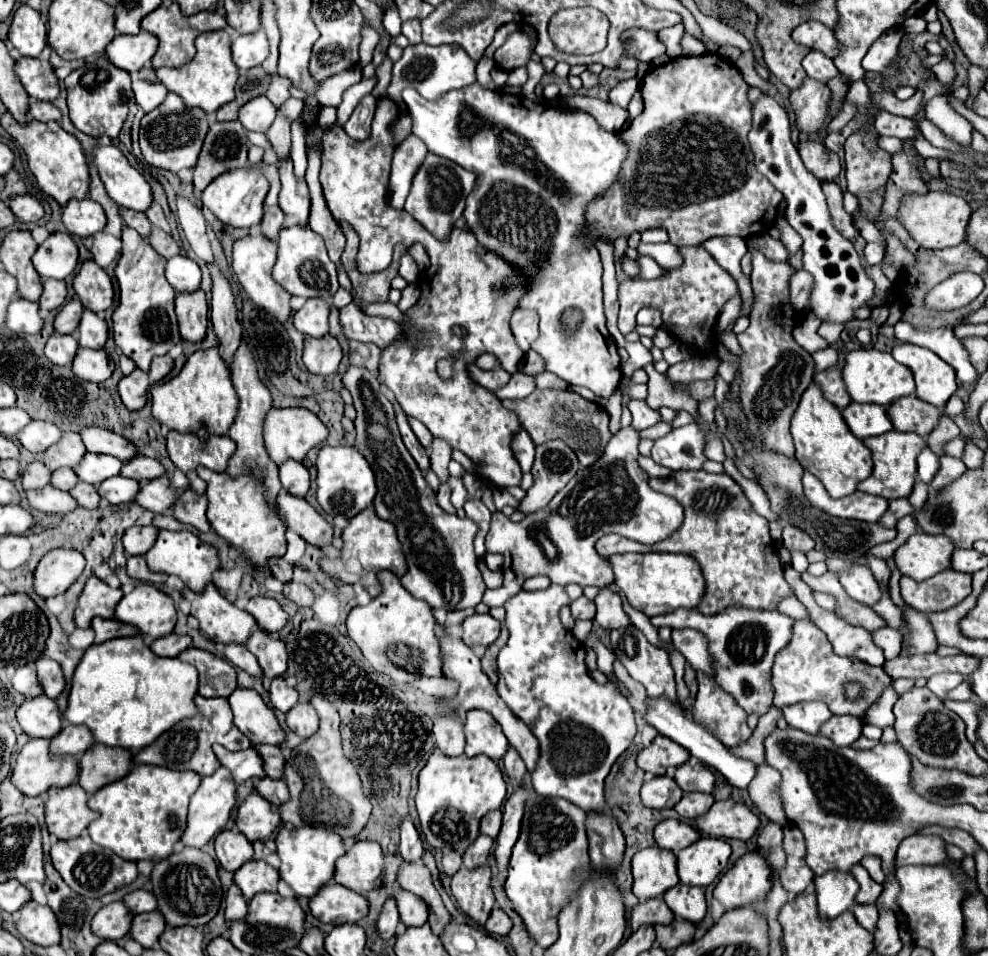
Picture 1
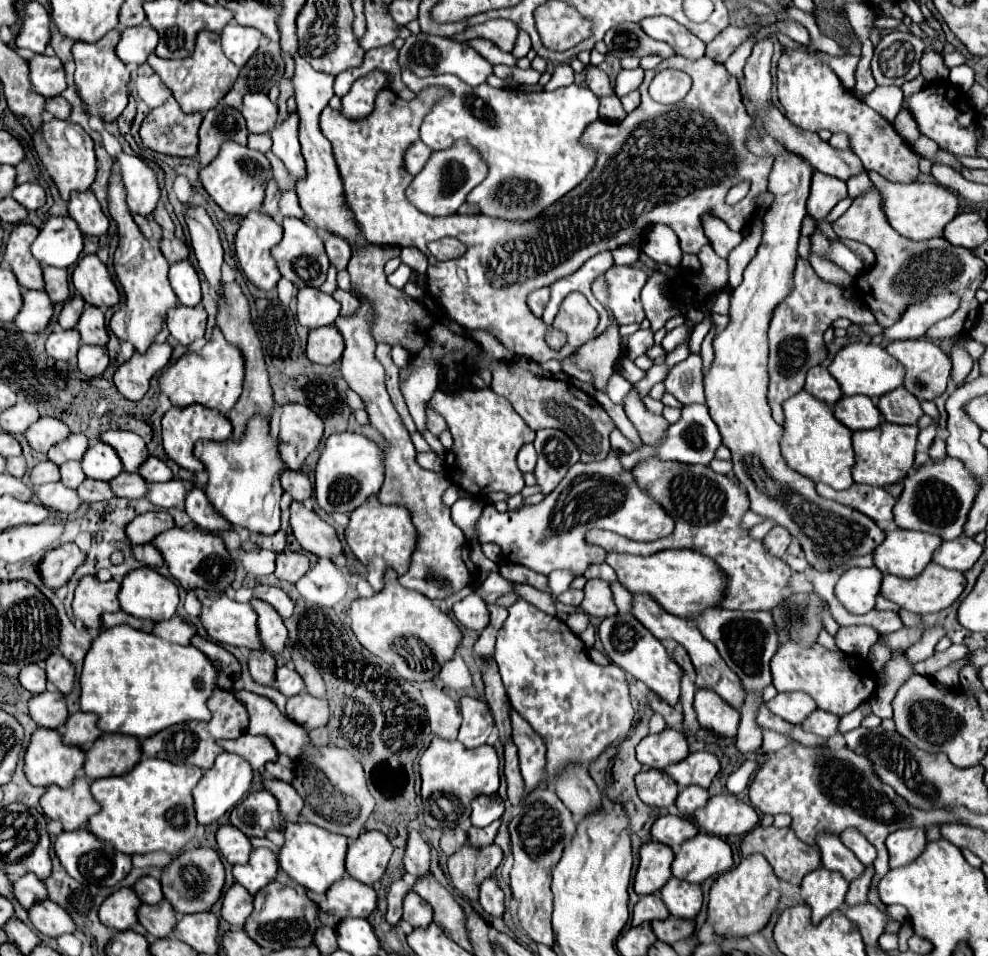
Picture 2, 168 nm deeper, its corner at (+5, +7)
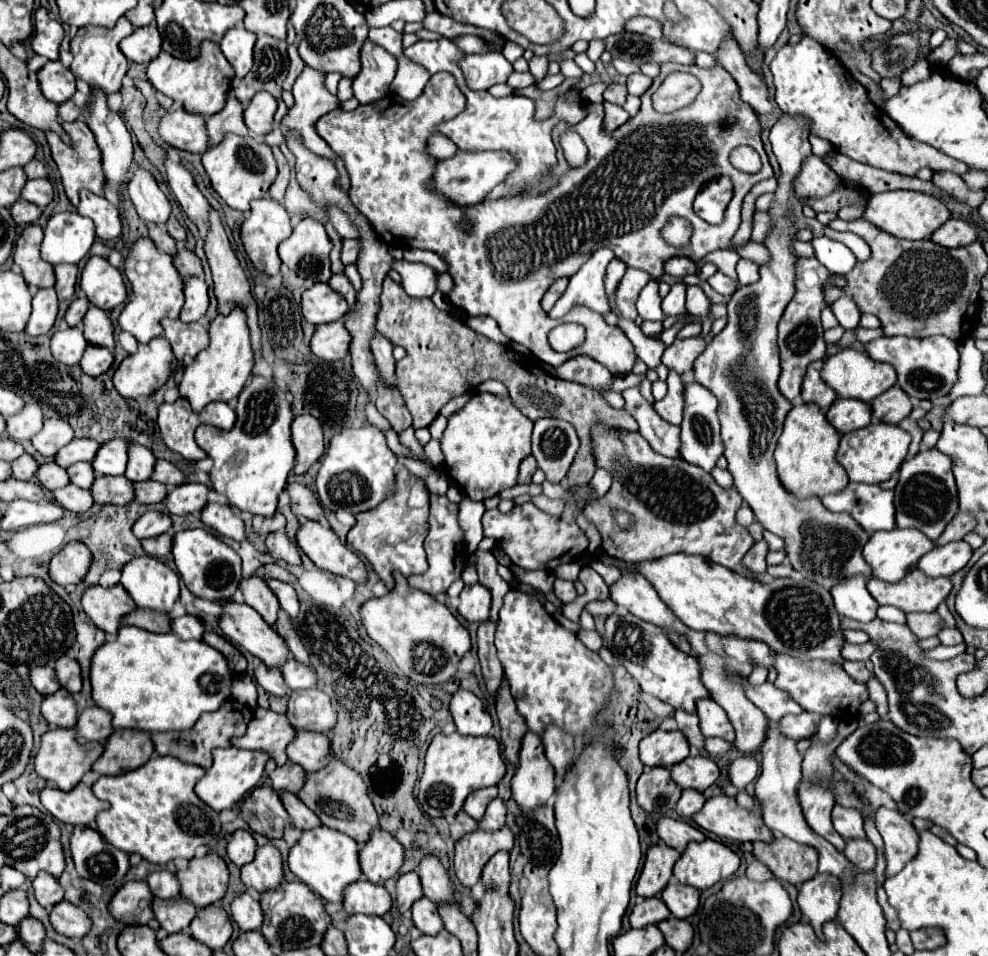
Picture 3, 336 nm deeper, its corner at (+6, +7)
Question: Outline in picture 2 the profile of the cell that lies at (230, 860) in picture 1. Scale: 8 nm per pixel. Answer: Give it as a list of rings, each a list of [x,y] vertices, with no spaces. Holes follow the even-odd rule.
[[[222,825],[216,833],[216,841],[218,841],[218,849],[222,853],[222,857],[236,865],[236,863],[248,863],[248,855],[252,851],[250,839],[236,827],[232,825]]]

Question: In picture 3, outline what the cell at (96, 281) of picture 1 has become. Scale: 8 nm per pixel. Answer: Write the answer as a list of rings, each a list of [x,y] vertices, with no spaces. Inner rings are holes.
[[[89,257],[87,265],[81,271],[81,289],[85,291],[87,299],[105,311],[111,311],[113,307],[121,305],[127,297],[127,289],[123,283],[123,277],[119,269],[109,265],[103,257]]]

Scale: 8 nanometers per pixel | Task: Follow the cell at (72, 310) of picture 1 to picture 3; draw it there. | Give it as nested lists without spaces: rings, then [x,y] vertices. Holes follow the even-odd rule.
[[[77,297],[77,299],[69,305],[69,309],[67,309],[67,313],[65,313],[67,325],[69,325],[69,327],[77,327],[77,325],[81,323],[83,315],[87,313],[87,309],[89,309],[87,297]]]

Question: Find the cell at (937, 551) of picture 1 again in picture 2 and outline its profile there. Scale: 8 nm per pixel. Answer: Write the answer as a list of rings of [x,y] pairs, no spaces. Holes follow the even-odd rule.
[[[886,531],[884,541],[874,549],[874,567],[902,579],[914,579],[932,561],[940,537],[922,531]]]

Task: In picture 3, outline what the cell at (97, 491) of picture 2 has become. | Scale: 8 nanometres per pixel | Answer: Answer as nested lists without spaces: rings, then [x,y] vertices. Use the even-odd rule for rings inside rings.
[[[123,475],[119,477],[97,477],[91,485],[93,501],[99,505],[111,503],[111,505],[123,505],[133,501],[131,495],[131,481]]]

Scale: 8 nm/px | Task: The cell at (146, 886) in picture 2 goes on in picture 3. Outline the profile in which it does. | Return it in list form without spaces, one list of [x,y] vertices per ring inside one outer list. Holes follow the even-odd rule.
[[[155,871],[147,875],[147,885],[151,893],[159,899],[171,899],[179,895],[179,883],[175,883],[175,875],[169,871]]]

